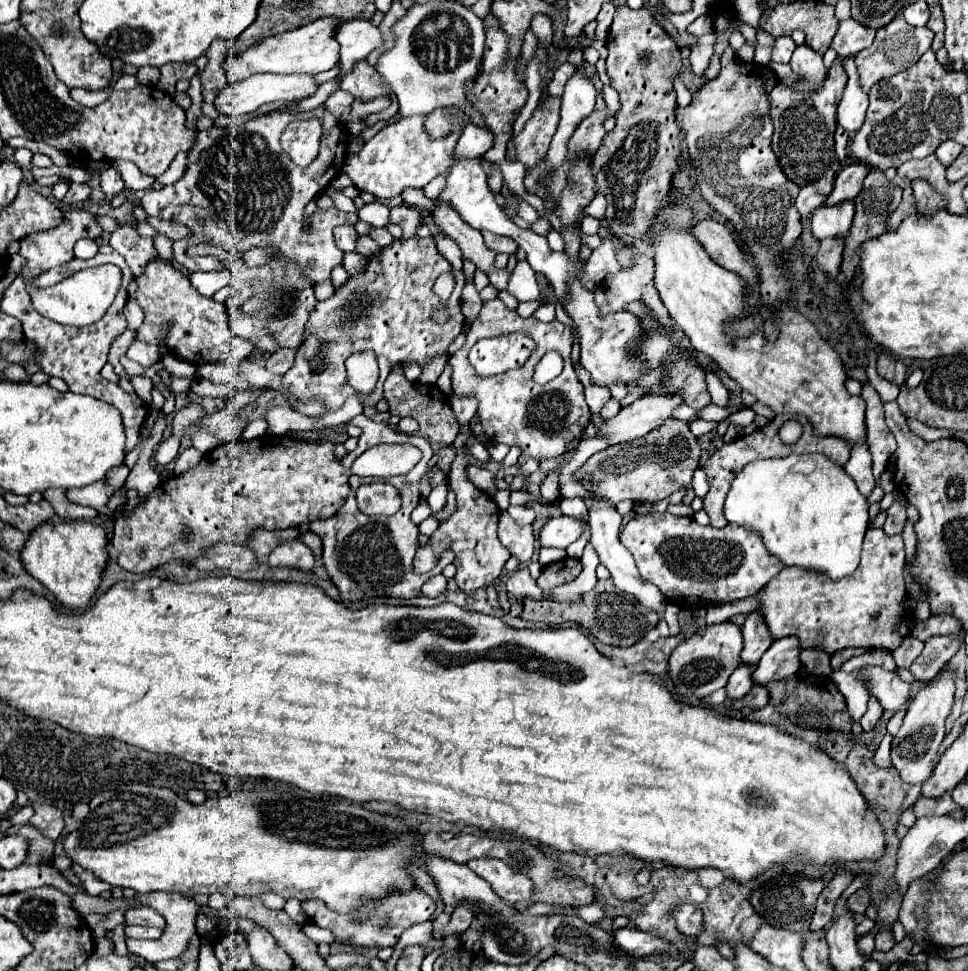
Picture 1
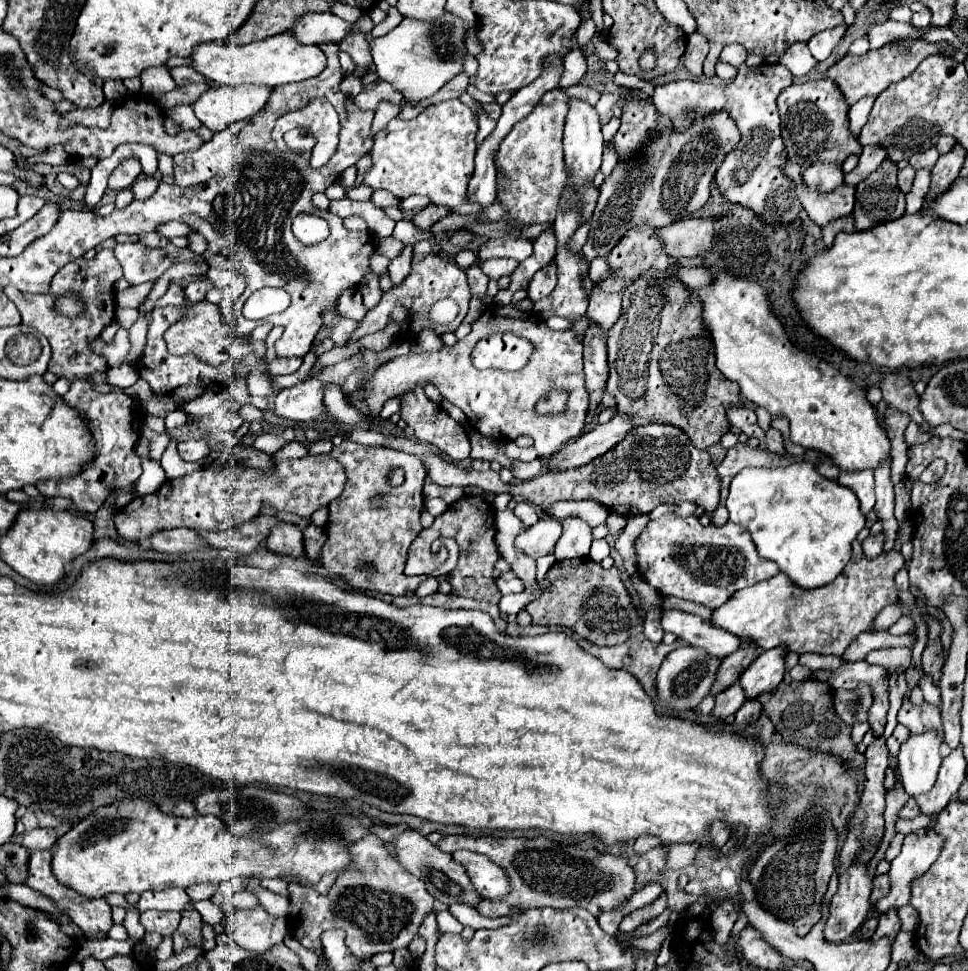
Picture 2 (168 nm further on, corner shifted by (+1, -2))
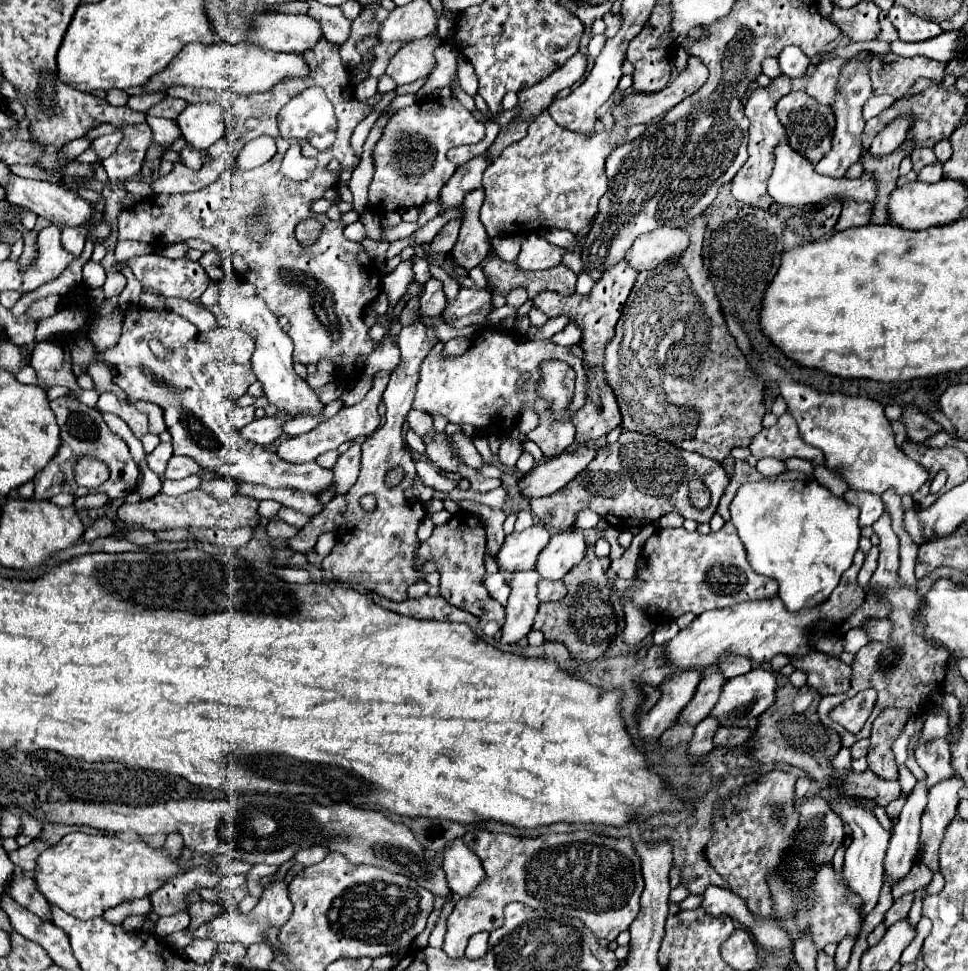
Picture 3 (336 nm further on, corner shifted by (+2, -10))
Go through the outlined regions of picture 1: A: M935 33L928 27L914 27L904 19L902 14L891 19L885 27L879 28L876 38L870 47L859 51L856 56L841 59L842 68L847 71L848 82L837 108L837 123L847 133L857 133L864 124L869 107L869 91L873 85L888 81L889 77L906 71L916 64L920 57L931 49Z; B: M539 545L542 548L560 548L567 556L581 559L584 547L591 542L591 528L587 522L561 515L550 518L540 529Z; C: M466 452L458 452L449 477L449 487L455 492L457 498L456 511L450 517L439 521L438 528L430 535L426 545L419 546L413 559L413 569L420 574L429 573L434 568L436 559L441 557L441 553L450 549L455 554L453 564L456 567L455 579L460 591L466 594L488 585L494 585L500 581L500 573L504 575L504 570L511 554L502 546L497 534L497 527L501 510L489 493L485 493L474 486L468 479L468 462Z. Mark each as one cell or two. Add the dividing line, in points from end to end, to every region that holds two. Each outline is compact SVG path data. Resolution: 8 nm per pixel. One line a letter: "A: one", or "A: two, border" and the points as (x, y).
A: two, border (855, 56), (854, 63), (858, 85), (868, 94)
B: two, border (585, 522), (583, 530), (566, 549)
C: one

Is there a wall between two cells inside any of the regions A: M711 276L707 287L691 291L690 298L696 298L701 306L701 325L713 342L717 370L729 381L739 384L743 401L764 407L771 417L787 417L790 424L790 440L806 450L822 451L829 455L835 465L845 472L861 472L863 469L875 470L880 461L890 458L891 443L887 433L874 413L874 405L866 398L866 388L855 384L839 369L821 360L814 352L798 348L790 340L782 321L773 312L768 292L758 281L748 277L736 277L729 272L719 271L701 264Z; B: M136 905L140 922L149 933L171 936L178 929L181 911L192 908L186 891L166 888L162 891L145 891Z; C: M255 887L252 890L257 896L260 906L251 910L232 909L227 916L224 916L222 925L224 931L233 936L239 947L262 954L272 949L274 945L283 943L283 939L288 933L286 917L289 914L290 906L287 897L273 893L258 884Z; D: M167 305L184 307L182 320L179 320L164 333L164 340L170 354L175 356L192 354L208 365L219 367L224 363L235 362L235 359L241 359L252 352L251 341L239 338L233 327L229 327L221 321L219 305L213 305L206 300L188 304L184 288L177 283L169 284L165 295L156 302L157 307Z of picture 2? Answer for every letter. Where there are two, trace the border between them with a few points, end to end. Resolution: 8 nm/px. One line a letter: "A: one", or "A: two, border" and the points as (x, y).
A: one
B: two, border (180, 912), (171, 909), (148, 909), (140, 913)
C: two, border (259, 906), (262, 906), (274, 916), (285, 918)
D: one

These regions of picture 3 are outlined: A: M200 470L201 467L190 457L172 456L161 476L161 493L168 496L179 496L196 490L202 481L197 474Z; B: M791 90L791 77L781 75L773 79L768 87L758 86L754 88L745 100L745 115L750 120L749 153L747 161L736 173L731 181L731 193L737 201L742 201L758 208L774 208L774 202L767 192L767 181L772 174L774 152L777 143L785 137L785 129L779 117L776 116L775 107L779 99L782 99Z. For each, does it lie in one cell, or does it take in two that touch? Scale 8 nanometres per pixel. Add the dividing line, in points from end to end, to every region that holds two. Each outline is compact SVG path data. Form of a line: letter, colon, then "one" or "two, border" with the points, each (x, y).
A: two, border (196, 474), (190, 474), (179, 479), (162, 480)
B: one

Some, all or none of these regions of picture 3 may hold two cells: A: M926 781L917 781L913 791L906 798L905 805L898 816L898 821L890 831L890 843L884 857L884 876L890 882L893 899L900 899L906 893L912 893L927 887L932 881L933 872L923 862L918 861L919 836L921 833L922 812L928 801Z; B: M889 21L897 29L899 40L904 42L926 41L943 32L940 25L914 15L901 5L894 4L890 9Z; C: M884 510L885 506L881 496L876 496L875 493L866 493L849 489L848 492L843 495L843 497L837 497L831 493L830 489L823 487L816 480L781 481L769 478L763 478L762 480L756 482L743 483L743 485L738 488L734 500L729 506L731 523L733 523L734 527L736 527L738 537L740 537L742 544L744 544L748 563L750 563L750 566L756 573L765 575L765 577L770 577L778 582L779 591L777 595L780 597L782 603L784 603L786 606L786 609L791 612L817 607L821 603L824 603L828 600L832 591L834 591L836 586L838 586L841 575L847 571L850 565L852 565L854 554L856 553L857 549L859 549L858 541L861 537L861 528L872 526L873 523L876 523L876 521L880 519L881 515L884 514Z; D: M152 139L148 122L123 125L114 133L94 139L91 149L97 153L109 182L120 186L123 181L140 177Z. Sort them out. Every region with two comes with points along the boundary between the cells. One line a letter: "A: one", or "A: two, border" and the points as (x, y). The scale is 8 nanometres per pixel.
A: two, border (917, 860), (909, 871), (892, 886)
B: one
C: two, border (842, 497), (858, 510), (858, 526), (860, 528)
D: two, border (118, 129), (122, 134), (118, 146), (110, 156), (100, 160)

